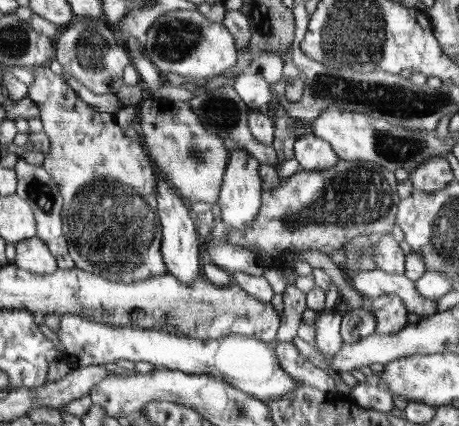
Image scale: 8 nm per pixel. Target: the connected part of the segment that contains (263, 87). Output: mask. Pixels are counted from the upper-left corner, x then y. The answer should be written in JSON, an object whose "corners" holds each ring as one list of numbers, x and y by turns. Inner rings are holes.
{"corners":[[250,71,240,73,233,87,250,108,263,108,274,96,270,91,270,84,262,76]]}

